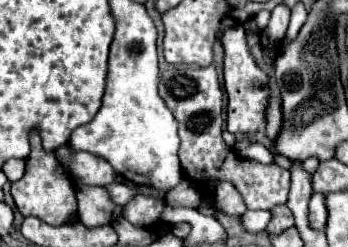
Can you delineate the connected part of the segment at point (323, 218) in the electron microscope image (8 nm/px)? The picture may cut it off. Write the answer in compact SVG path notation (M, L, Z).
M313 194L309 202L309 222L313 228L323 230L327 224L327 206L325 206L325 194Z

